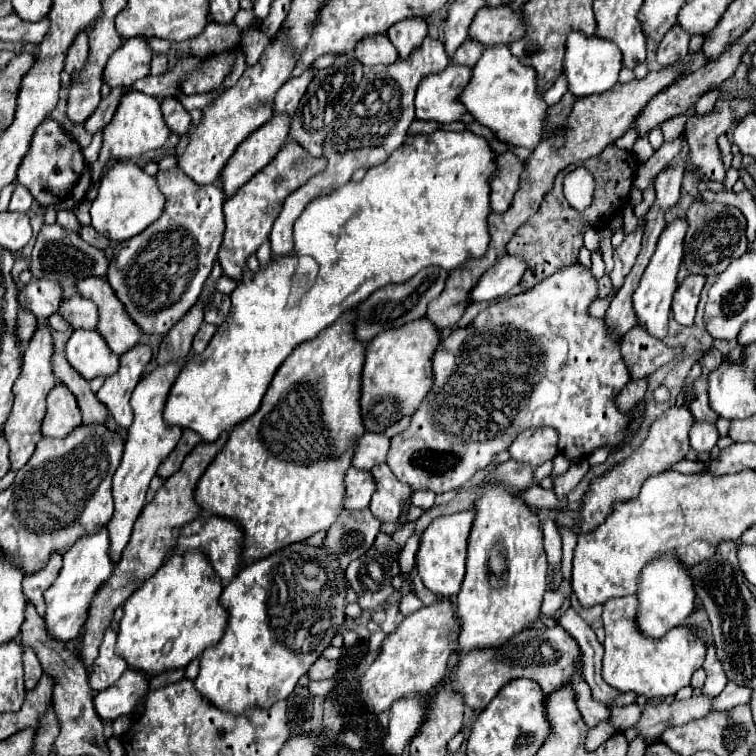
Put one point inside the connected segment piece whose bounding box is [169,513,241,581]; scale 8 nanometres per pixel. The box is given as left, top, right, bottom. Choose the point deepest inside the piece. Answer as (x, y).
(220, 539)

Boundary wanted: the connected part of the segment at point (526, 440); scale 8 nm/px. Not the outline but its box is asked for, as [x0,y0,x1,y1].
[509,427,557,467]

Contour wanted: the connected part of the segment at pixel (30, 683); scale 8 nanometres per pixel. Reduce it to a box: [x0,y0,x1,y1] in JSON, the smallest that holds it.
[23,647,41,689]

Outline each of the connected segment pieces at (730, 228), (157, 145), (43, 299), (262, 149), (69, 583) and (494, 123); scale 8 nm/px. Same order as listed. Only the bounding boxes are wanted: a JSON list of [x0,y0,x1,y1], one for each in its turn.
[[683,201,747,275],[89,89,169,183],[17,279,63,321],[219,115,289,197],[45,527,115,643],[457,45,547,149]]

